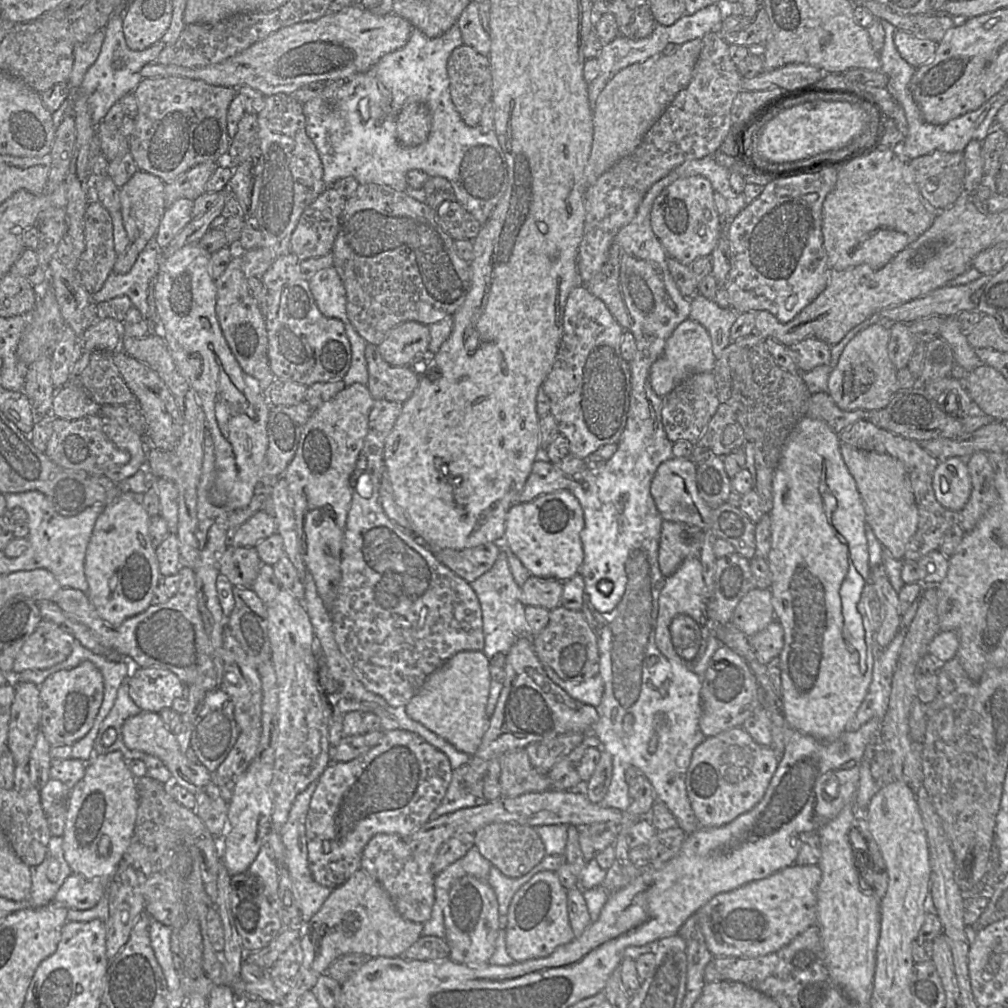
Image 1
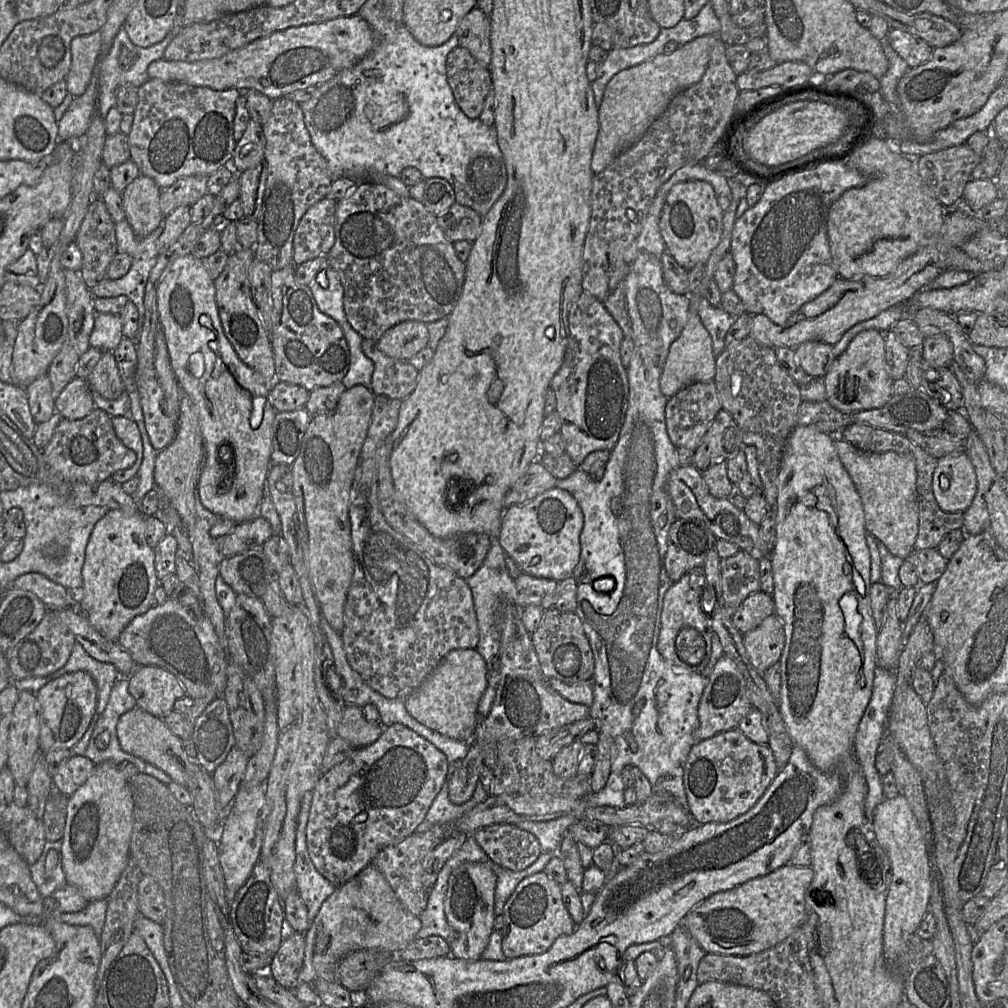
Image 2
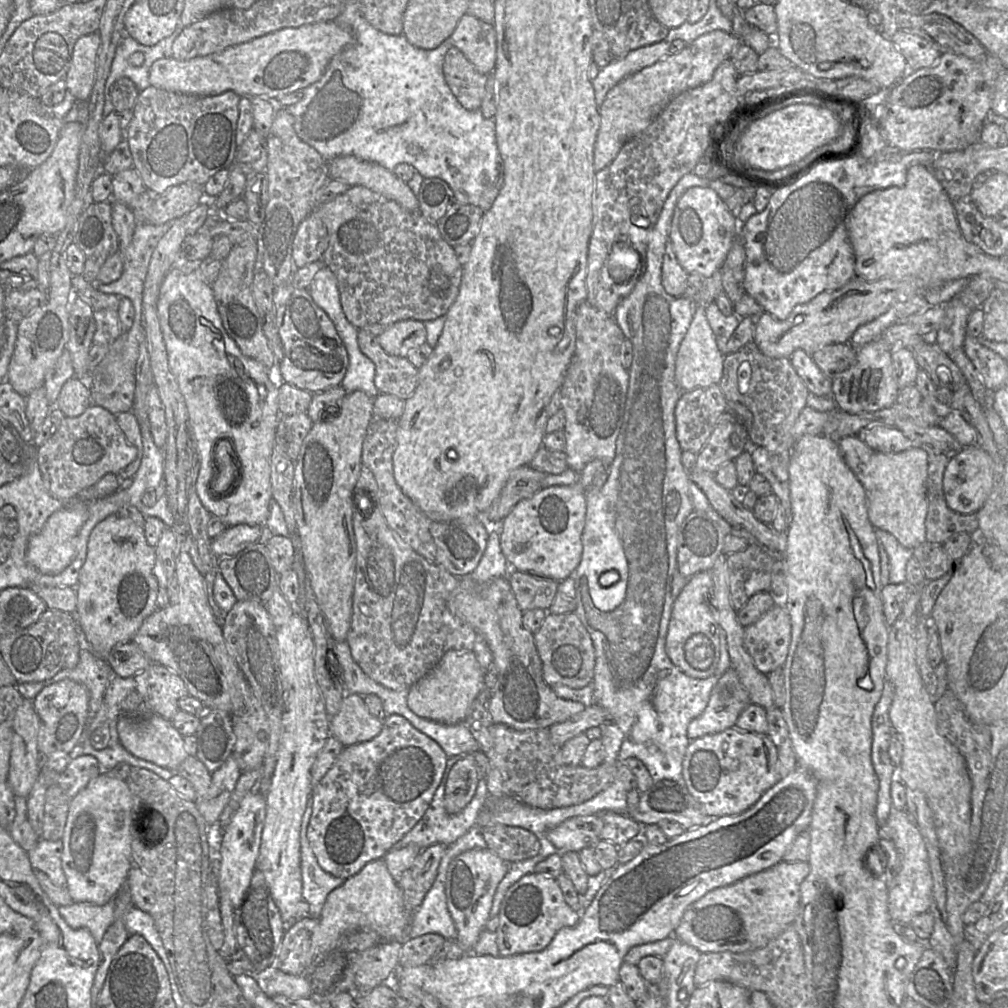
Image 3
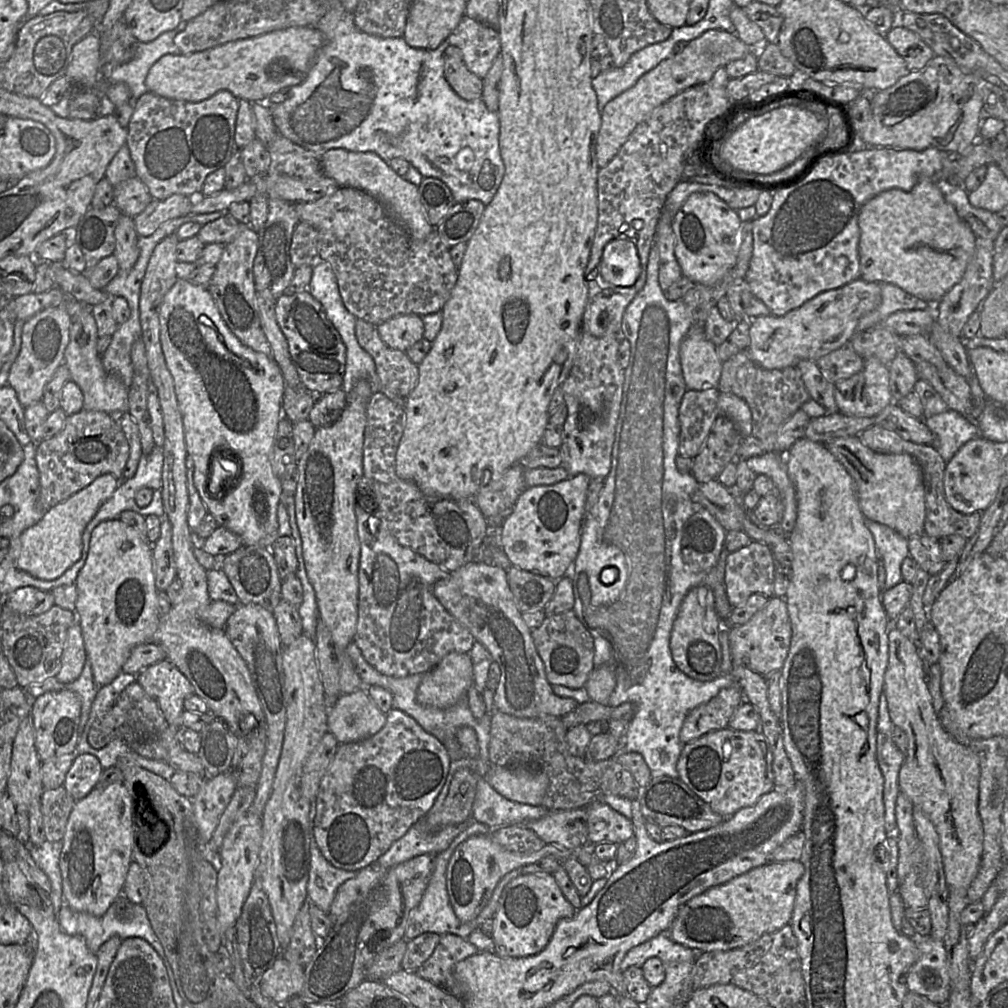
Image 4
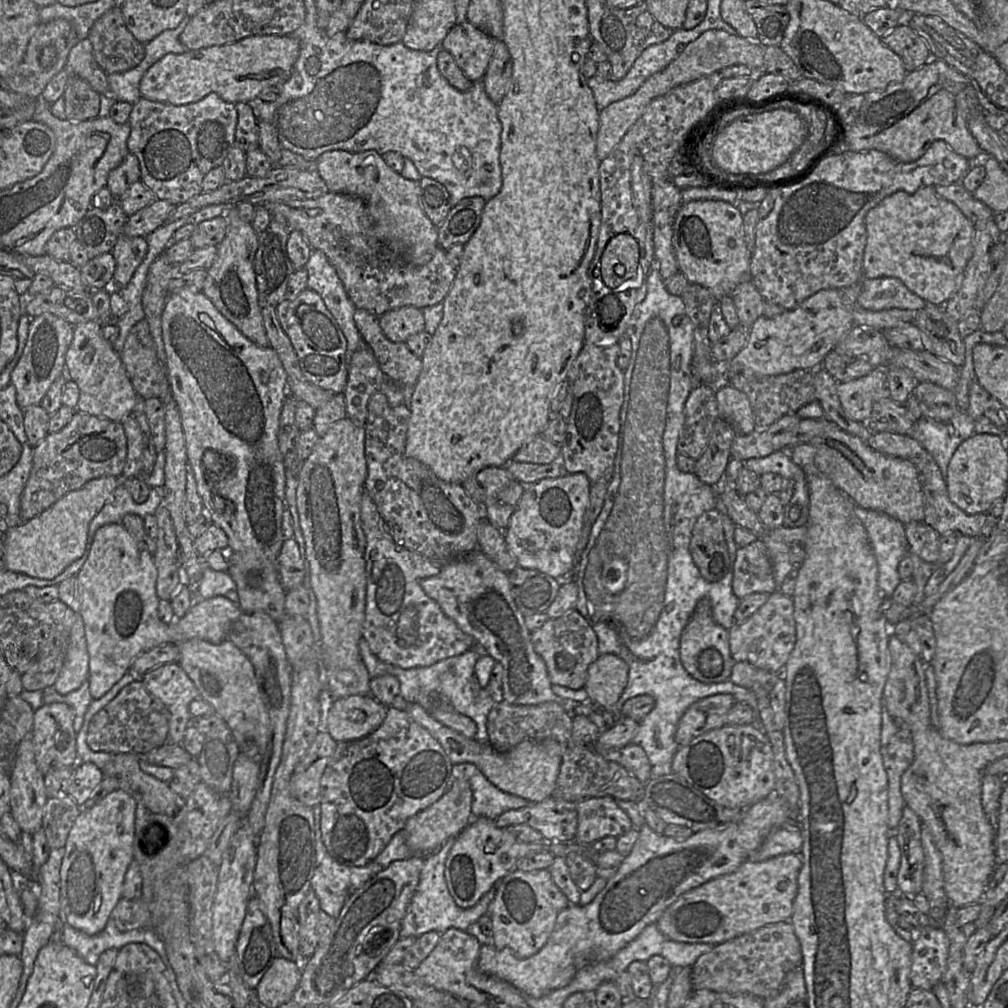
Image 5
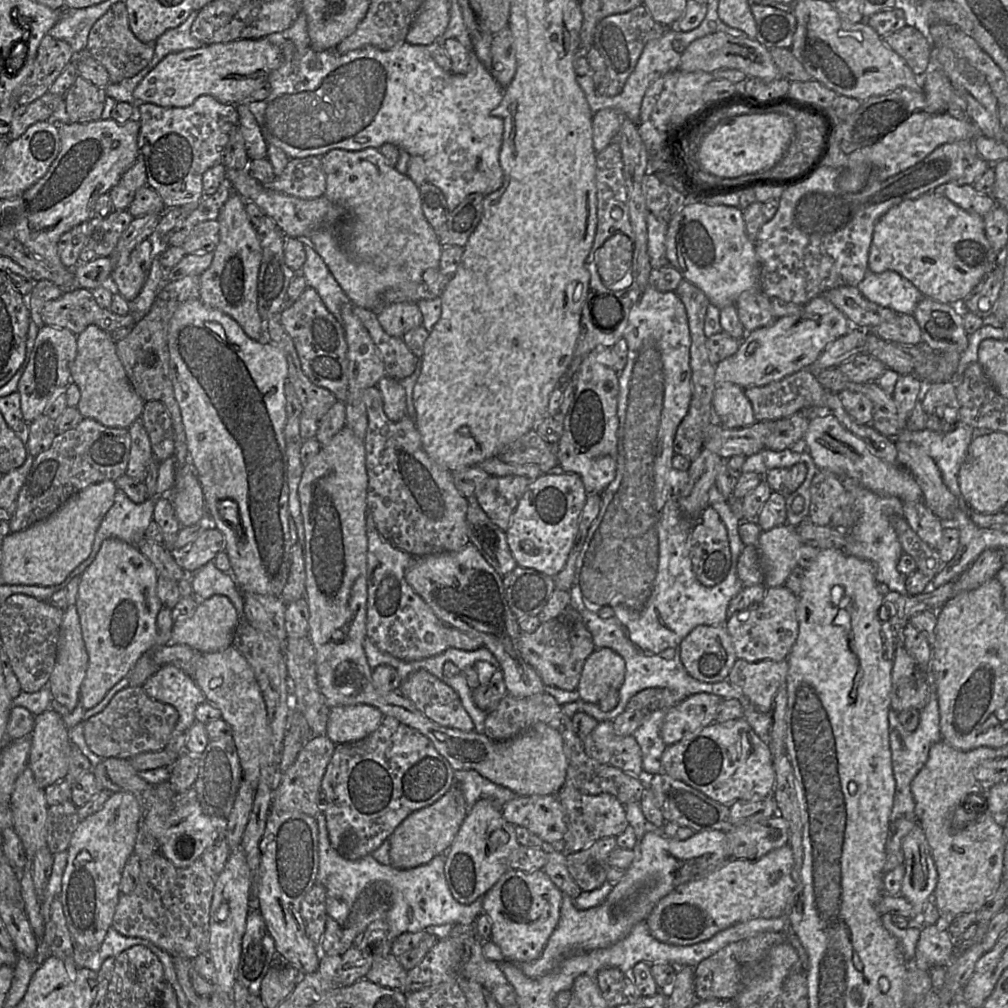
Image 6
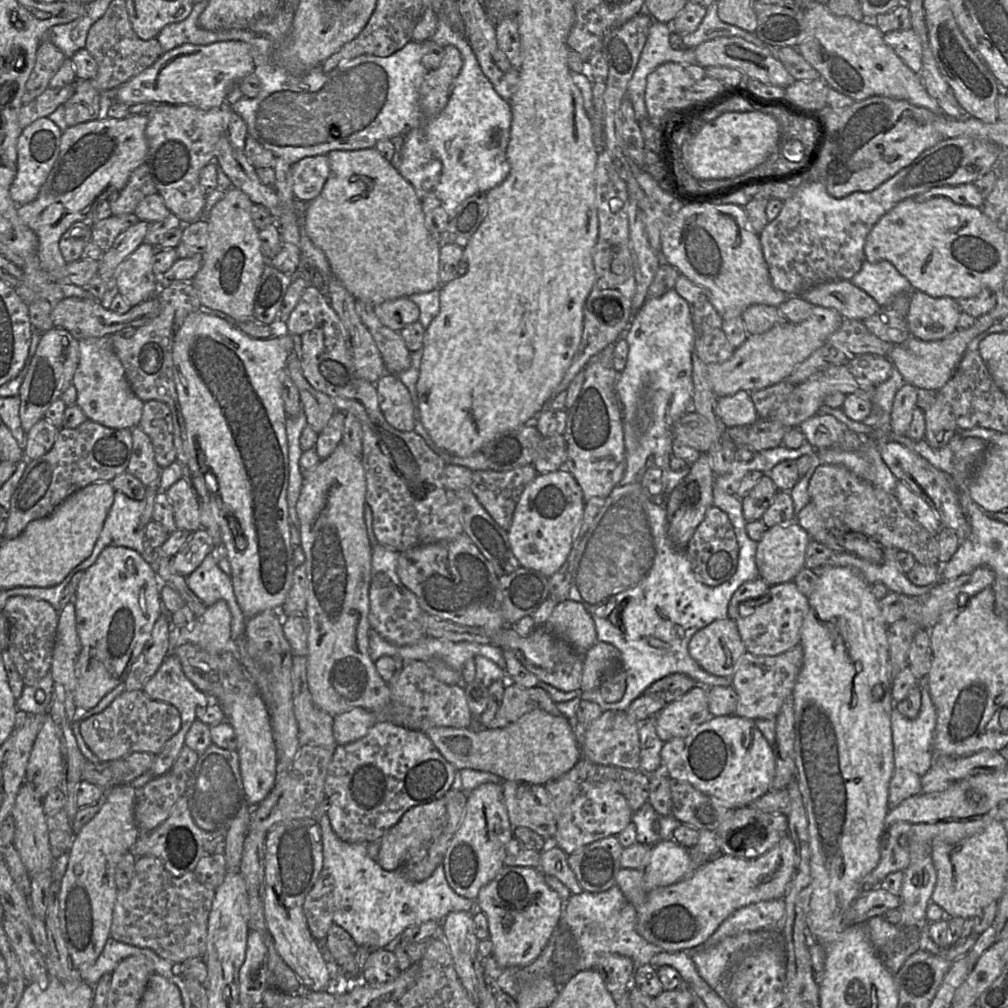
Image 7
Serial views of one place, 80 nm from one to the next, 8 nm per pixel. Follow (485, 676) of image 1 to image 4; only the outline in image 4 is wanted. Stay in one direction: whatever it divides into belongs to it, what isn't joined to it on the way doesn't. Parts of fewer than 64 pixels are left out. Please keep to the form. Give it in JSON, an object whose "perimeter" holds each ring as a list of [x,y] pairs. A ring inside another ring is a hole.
{"perimeter":[[[450,652],[431,671],[424,674],[416,691],[417,702],[423,706],[445,709],[466,698],[474,683],[473,665],[468,653]]]}

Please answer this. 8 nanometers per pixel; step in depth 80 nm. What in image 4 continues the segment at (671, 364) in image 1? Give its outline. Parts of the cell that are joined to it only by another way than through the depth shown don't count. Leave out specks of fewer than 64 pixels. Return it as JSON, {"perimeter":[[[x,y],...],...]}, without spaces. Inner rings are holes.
{"perimeter":[[[693,323],[680,345],[682,374],[689,390],[718,387],[722,364],[716,346],[707,339],[703,325]]]}

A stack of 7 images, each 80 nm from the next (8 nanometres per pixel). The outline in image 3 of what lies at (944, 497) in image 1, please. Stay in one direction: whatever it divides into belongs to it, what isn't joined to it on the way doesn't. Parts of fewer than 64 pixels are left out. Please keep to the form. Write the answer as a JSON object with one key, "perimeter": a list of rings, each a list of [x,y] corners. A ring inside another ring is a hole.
{"perimeter":[[[977,444],[957,448],[950,454],[943,475],[943,493],[948,507],[960,514],[976,513],[985,504],[993,490],[993,460]]]}

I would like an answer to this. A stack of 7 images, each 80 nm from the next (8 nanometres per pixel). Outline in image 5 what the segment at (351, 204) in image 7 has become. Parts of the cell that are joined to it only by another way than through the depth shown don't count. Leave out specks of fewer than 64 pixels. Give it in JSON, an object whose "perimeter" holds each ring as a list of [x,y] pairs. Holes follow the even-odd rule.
{"perimeter":[[[331,150],[315,161],[315,169],[329,192],[348,193],[364,201],[371,217],[372,234],[386,248],[398,248],[402,257],[414,265],[427,263],[438,245],[437,227],[432,224],[420,204],[418,181],[393,171],[375,150],[349,152]]]}

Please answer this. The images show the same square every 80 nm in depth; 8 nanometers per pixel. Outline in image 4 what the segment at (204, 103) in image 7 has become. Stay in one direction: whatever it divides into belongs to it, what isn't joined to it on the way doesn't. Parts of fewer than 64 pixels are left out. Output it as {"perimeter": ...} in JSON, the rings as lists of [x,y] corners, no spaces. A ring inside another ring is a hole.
{"perimeter":[[[290,27],[189,55],[167,54],[149,69],[145,85],[149,92],[172,100],[201,102],[219,91],[228,91],[237,99],[270,105],[271,94],[304,81],[323,42],[315,27]]]}

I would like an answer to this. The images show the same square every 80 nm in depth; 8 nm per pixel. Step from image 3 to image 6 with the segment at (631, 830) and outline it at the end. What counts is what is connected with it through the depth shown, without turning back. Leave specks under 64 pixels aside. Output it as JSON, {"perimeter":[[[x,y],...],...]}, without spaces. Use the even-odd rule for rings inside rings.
{"perimeter":[[[563,785],[556,795],[566,813],[567,831],[562,840],[564,853],[575,853],[600,839],[617,837],[629,825],[624,805],[611,794],[589,795]]]}

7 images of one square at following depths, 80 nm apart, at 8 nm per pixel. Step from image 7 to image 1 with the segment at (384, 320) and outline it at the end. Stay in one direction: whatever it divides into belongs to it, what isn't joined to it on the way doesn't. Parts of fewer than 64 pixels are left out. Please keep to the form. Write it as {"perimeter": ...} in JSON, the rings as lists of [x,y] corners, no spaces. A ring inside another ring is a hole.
{"perimeter":[[[405,321],[385,336],[377,346],[382,358],[392,366],[403,367],[418,354],[428,350],[430,332],[428,326],[416,321]]]}

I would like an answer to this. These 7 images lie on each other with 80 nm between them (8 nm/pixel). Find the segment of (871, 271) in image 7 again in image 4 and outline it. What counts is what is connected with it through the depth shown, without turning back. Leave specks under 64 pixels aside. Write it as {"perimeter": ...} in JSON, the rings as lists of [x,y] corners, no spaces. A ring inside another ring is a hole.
{"perimeter":[[[881,284],[882,301],[879,307],[864,315],[858,323],[857,332],[867,331],[882,324],[891,314],[898,311],[924,310],[930,306],[897,285]]]}

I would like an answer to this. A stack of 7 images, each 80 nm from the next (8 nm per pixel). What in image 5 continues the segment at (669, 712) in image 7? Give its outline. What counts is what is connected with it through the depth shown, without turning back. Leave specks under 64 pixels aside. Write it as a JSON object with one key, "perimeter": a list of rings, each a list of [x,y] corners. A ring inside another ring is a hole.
{"perimeter":[[[716,694],[691,704],[681,716],[675,732],[675,741],[679,747],[726,725],[728,712],[735,702],[731,694]]]}

